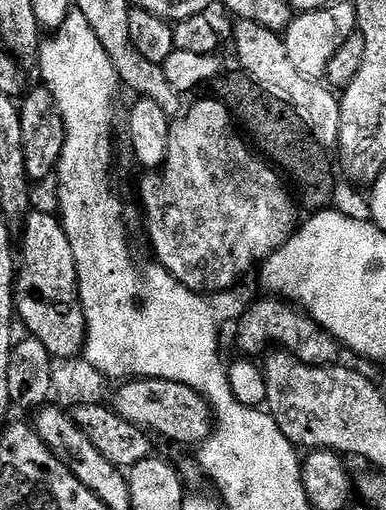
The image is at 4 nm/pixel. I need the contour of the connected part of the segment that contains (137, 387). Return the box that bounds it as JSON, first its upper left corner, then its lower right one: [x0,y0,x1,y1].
[113,378,213,445]

